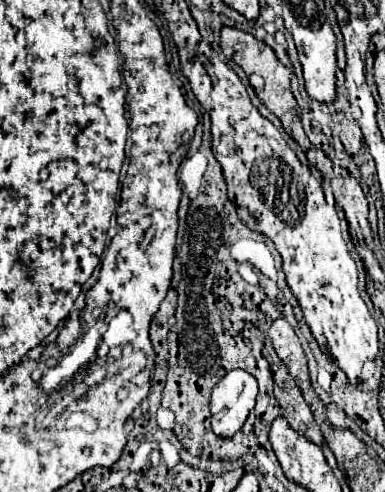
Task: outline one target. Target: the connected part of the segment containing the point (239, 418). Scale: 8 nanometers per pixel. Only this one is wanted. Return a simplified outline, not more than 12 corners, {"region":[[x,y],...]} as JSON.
{"region":[[226,373],[212,391],[212,431],[234,435],[256,405],[256,377]]}

